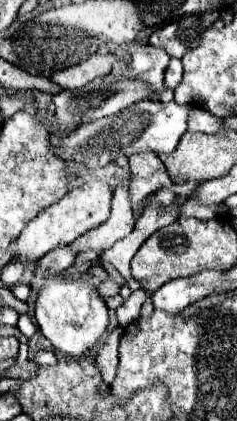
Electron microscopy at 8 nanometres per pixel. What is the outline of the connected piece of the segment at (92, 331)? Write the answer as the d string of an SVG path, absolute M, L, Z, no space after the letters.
M48 278L36 298L36 322L56 350L70 356L86 354L108 328L108 308L96 288L82 278Z

